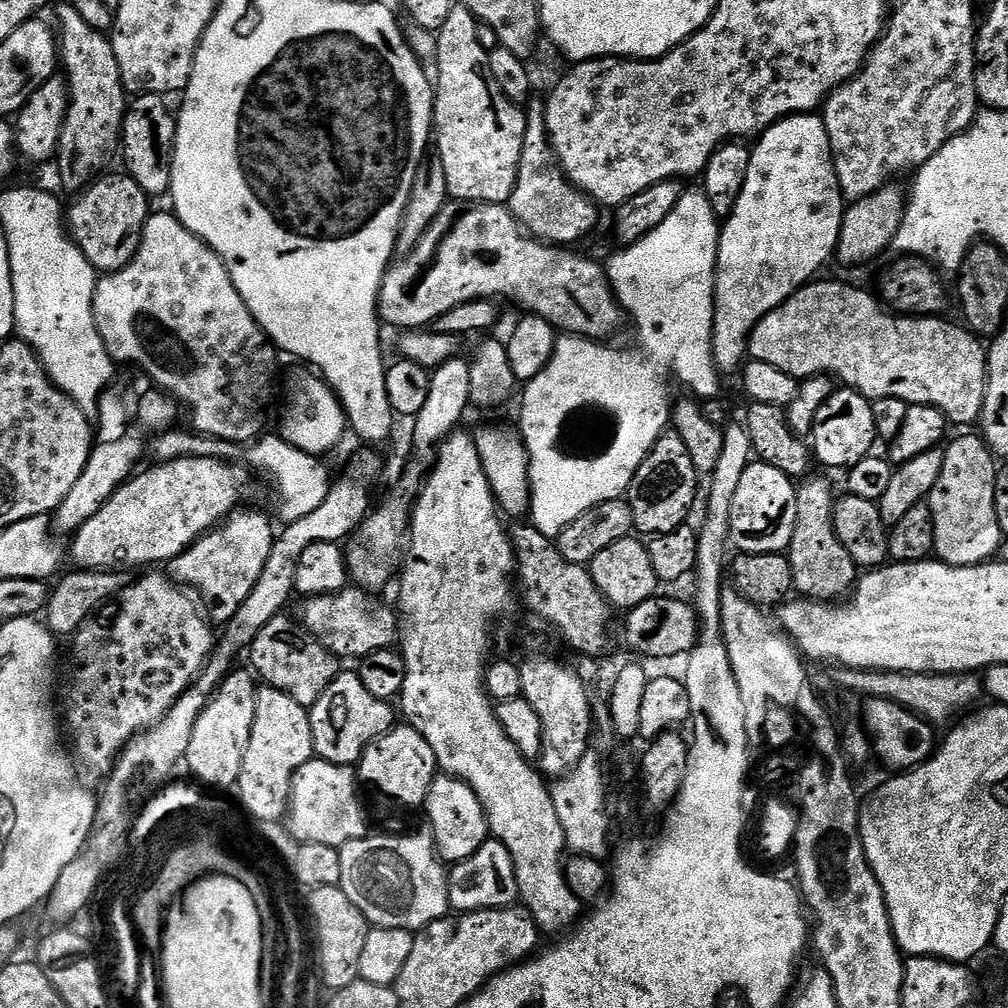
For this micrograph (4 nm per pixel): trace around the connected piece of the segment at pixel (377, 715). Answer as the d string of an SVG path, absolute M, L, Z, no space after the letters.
M341 671L334 682L326 686L322 698L312 704L308 713L313 753L331 764L355 765L373 740L392 731L392 708L389 701L374 698L374 694L370 694L366 686L362 686L355 671Z

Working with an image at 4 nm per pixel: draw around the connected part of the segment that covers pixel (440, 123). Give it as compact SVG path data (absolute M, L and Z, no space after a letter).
M454 6L450 10L450 18L446 18L440 31L435 33L436 76L434 72L432 102L434 152L442 162L448 194L453 201L507 205L516 185L528 118L525 109L505 98L493 82L492 75L488 72L489 49L478 46L477 23L476 17L470 14L470 10L462 6Z

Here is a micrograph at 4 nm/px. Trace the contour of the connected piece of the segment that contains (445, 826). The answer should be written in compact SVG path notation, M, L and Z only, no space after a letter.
M438 774L423 802L422 811L428 815L427 827L432 834L432 843L436 845L436 855L451 866L470 858L474 850L482 847L490 838L488 819L482 802L478 802L478 794L466 782L456 776Z

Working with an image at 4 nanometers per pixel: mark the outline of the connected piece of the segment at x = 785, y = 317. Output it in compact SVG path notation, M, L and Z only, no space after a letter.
M820 280L809 282L795 292L786 302L779 304L770 314L766 314L754 326L752 335L748 338L747 355L758 362L766 362L786 374L790 374L797 382L803 382L809 377L825 376L835 378L845 389L855 390L862 393L867 400L874 401L878 398L902 398L910 406L914 404L929 404L938 411L943 412L953 425L972 424L975 425L980 418L980 411L986 398L986 386L988 385L988 353L985 345L967 327L959 323L951 324L948 320L940 320L939 315L931 316L909 316L907 314L893 314L882 307L881 301L875 295L863 292L852 284L843 284L840 280Z

